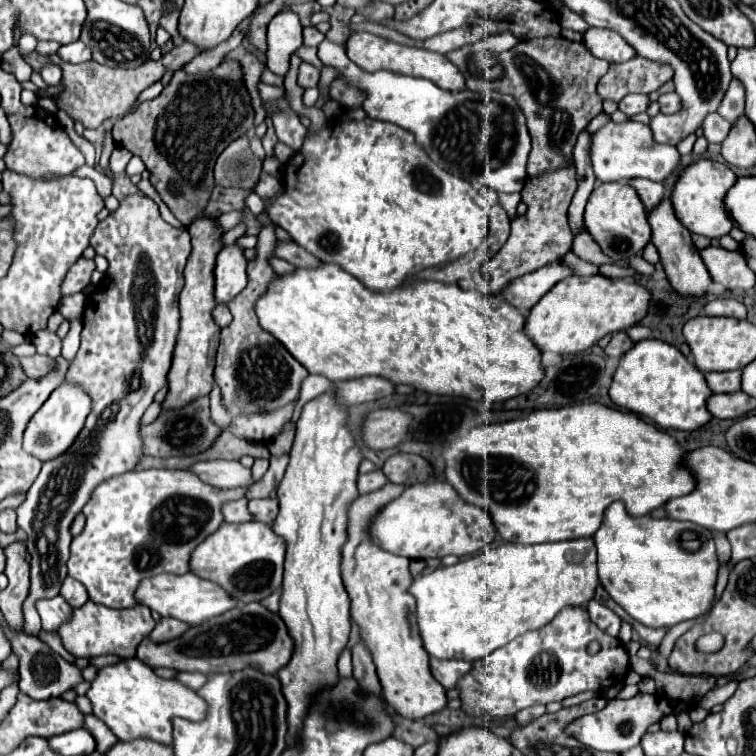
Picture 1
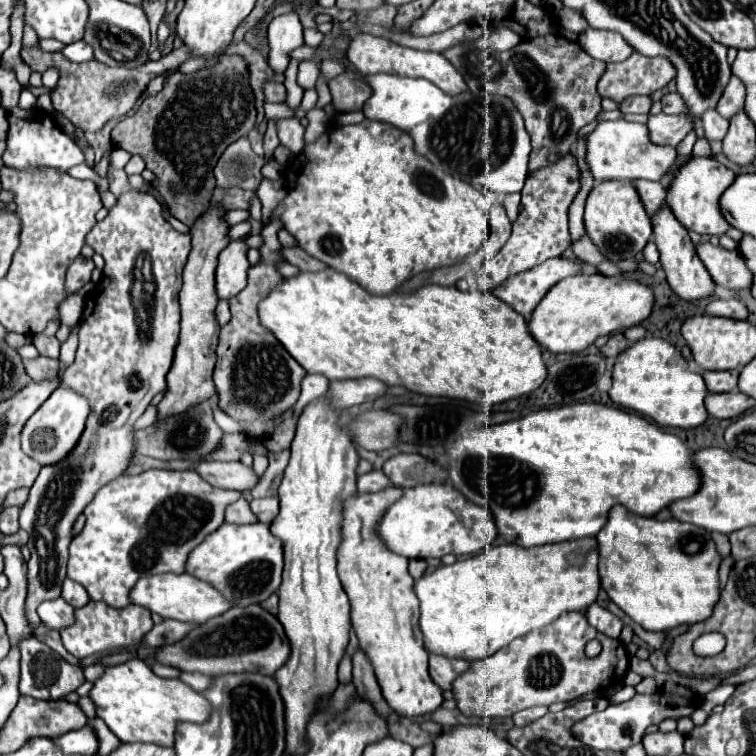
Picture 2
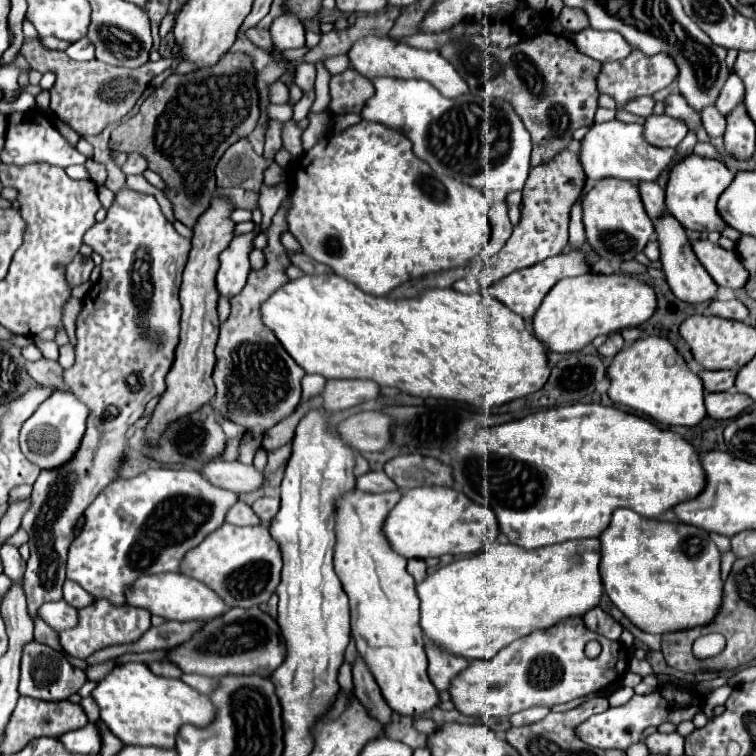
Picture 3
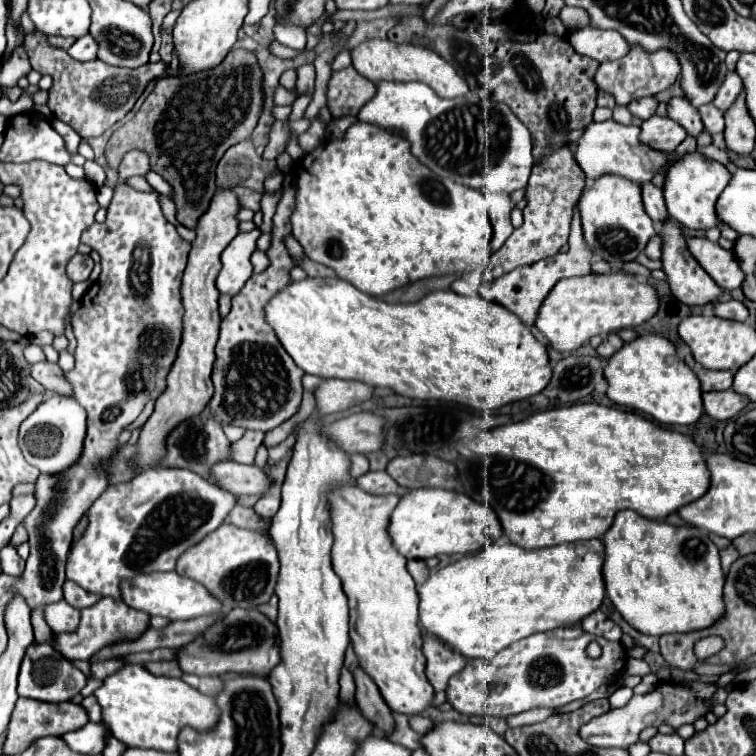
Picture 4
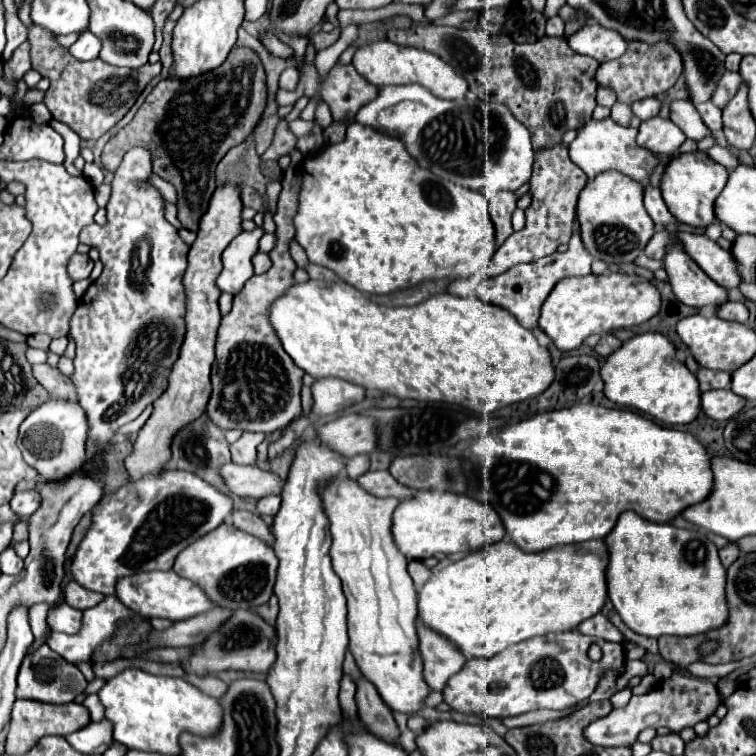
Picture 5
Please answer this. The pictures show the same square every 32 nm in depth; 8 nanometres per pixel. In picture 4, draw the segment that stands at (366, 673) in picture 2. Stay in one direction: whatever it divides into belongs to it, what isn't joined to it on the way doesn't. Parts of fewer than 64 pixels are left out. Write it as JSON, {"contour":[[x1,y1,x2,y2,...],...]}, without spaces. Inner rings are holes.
{"contour":[[358,666,354,670,354,682,356,682,356,704,360,706,362,714,372,720,376,724,376,728,384,734,388,734,394,728,394,718,392,718,392,710,388,708,388,704,384,702,378,686,374,684,374,680,364,672,362,666]]}

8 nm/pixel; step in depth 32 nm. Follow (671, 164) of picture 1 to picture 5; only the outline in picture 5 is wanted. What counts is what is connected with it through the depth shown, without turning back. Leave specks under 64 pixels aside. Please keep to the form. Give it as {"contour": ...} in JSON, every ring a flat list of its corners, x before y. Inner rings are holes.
{"contour":[[612,118,590,120,588,124,584,124,580,128,576,140,568,146,570,158,574,164,578,164,586,172,586,176,590,180,594,180,600,172,616,170,616,172,624,172,628,178,632,178,640,184,648,184,652,170,658,166,658,156,636,144,636,132,638,132,638,128,620,126]]}

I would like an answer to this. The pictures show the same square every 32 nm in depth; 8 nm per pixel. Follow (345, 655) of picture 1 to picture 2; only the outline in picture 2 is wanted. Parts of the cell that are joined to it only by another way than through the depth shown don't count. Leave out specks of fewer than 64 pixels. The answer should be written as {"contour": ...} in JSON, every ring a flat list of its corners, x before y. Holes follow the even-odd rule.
{"contour":[[344,654,340,664,338,664,338,680,340,682,350,682,352,680,352,660,350,660,348,654]]}

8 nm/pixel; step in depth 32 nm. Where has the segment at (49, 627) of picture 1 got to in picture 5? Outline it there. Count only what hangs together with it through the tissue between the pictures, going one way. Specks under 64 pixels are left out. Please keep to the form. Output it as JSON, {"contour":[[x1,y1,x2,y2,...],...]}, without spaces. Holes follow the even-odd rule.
{"contour":[[60,602,56,606,48,608,48,626,54,632,66,632,66,634,76,634,80,630,80,620,82,612,68,606,66,602]]}

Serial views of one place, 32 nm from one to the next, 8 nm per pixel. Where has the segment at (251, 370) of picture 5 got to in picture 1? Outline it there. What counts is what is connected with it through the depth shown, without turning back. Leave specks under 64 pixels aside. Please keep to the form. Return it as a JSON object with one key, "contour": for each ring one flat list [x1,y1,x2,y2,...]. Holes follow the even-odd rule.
{"contour":[[270,226,262,228,258,234,256,258,248,262,248,286,232,300,232,304,228,304,234,320,230,326,222,328,220,334,214,380,220,384,222,402,232,414,266,412,272,408,286,406,298,396,300,384,308,376,308,370,302,364,298,364,278,340,274,340,268,332,260,328,258,318,254,314,254,302,260,294,264,294,268,282,274,278,274,270,268,264,268,258,274,254,274,244,274,230]]}

